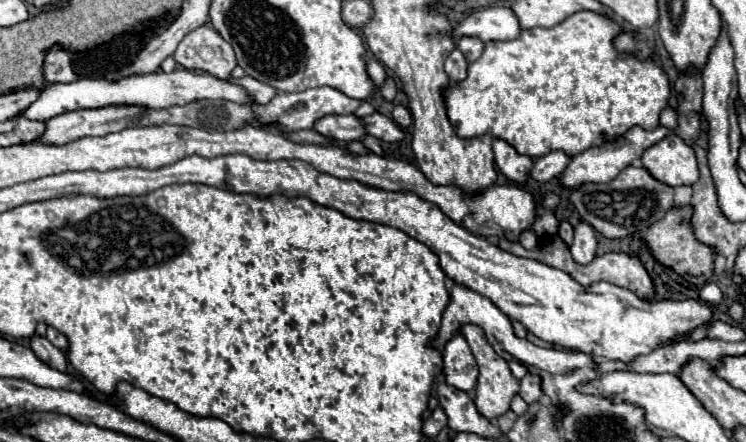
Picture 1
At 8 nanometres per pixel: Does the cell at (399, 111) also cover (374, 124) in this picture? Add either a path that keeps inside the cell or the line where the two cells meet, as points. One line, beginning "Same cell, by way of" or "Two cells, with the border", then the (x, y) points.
Two cells, with the border (392, 118), (392, 120), (400, 128), (402, 128), (402, 130), (406, 132)

